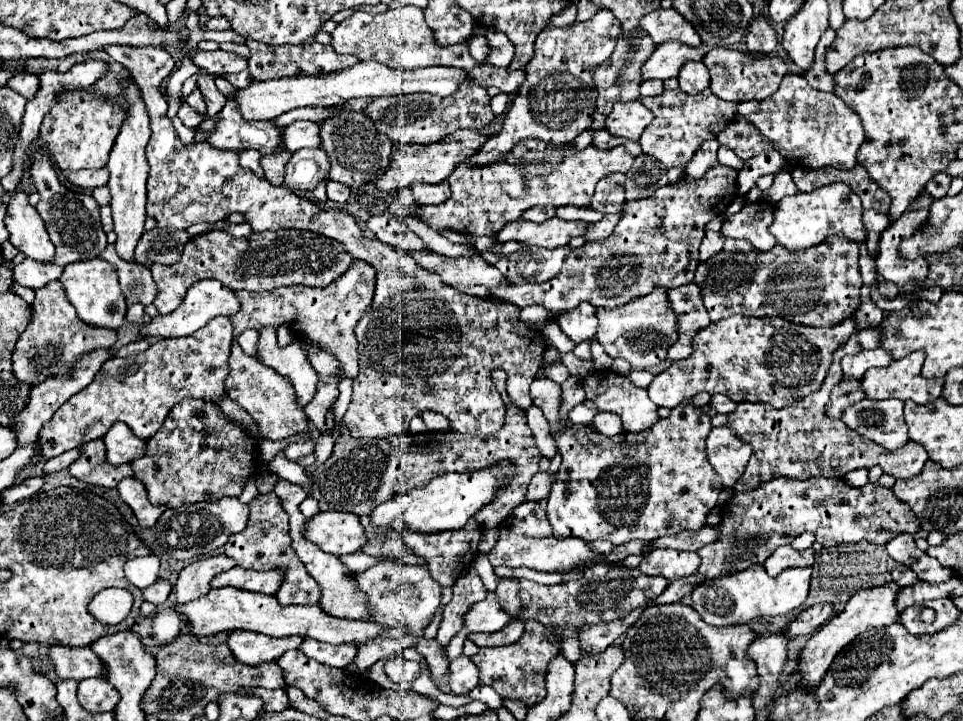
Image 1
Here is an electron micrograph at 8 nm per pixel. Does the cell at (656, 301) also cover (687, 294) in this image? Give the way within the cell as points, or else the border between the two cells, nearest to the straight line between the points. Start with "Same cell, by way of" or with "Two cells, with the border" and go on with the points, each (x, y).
Two cells, with the border (665, 362), (667, 350), (678, 338), (677, 321), (674, 312), (670, 309), (670, 306), (667, 306), (667, 290)

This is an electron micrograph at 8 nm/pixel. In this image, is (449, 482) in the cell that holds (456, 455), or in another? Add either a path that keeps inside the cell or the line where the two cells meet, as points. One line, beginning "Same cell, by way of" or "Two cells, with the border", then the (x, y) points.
Two cells, with the border (411, 489), (423, 487), (426, 483), (434, 480), (434, 477), (441, 476), (445, 472), (468, 474), (490, 470), (494, 467)

